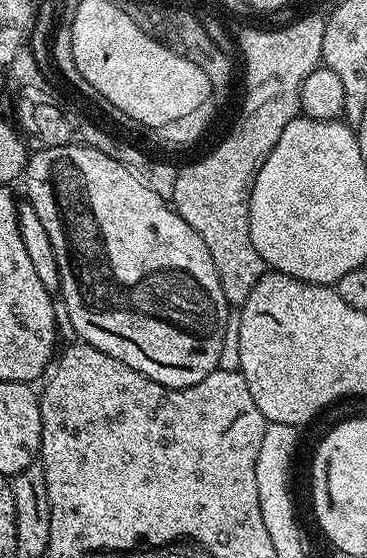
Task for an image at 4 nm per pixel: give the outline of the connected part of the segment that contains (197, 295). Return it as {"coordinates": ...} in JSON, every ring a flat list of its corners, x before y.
{"coordinates":[[54,146,33,151,24,168,23,184,28,191,27,203,32,204,34,210,38,210,38,218,42,218,46,234,50,234,50,243,54,246,54,254,58,258,60,267,59,295,64,296,64,308,68,311,68,320,83,343,110,354,110,358,118,358,118,362,126,362,126,366,146,374,154,382,167,388,189,388,202,382,206,374,219,368,230,305,222,294,222,282,218,282,218,270,214,270,214,258,210,258,206,242,198,238,198,234,178,215,169,201,162,199,149,184,144,183,125,164,119,164,114,158,86,146]]}

